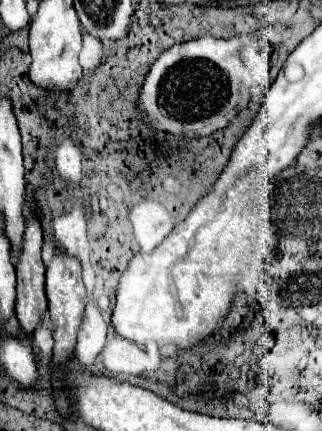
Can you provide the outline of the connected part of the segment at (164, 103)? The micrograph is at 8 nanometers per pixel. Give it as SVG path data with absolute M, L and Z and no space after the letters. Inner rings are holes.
M281 23L265 25L257 31L257 35L237 35L231 39L215 39L215 37L201 37L195 41L173 45L171 49L163 51L159 59L151 65L145 83L139 91L137 109L141 111L141 119L153 129L171 133L177 137L199 139L213 135L217 129L223 129L239 111L243 111L251 99L251 87L263 85L269 79L271 59L279 51L283 43L285 27Z

